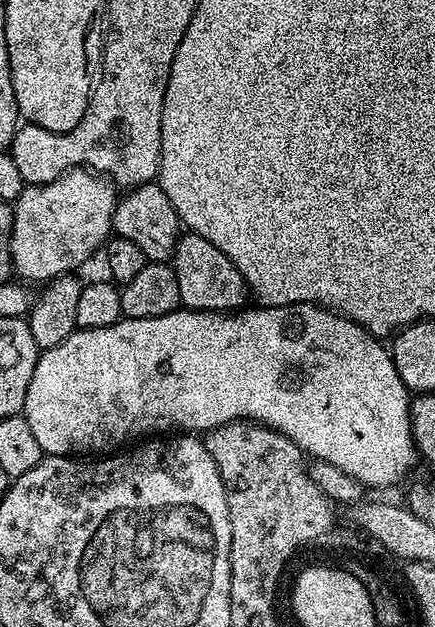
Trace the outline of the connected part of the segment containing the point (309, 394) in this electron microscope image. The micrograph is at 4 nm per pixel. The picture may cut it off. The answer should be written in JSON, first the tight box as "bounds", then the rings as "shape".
{"bounds":[22,305,417,487],"shape":[[[269,305],[258,307],[259,309],[251,308],[244,307],[230,313],[210,313],[204,309],[180,307],[169,315],[157,315],[149,319],[123,317],[109,327],[76,329],[69,335],[69,339],[65,339],[65,343],[57,343],[57,347],[42,350],[33,371],[33,380],[29,382],[29,395],[25,395],[22,416],[27,418],[29,427],[33,427],[33,436],[37,438],[37,443],[41,443],[44,454],[103,455],[152,435],[167,435],[172,431],[199,431],[195,429],[210,431],[231,421],[254,421],[293,439],[293,443],[297,443],[297,447],[308,458],[341,467],[345,475],[353,475],[353,479],[357,479],[364,487],[397,484],[417,462],[417,450],[411,434],[413,397],[405,387],[401,375],[397,375],[390,348],[380,338],[373,337],[369,331],[353,323],[346,315],[324,309],[321,305]]]}

